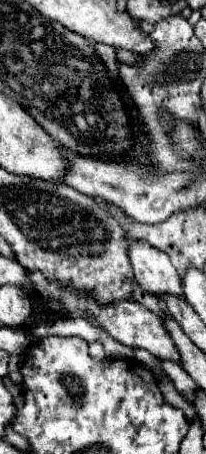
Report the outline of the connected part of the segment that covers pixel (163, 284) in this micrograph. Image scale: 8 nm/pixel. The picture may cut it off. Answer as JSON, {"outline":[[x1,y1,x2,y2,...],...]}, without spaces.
{"outline":[[133,239,129,243,129,261,141,289,149,293,183,293,169,257,151,247,147,241]]}

